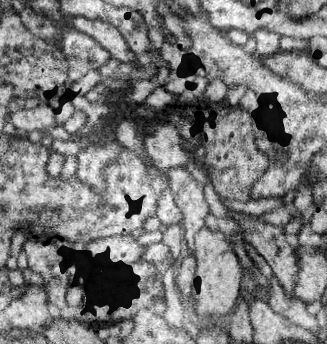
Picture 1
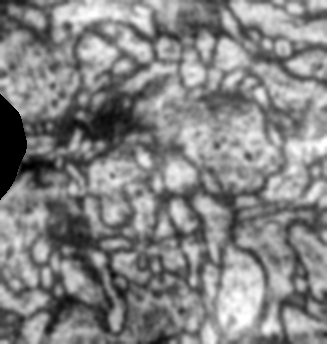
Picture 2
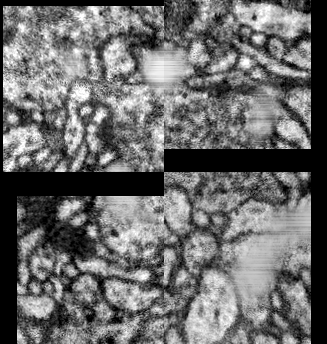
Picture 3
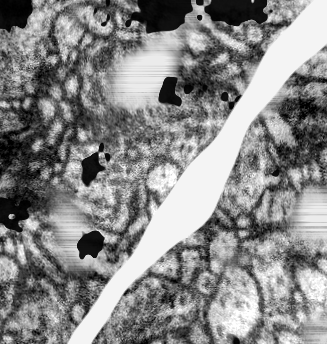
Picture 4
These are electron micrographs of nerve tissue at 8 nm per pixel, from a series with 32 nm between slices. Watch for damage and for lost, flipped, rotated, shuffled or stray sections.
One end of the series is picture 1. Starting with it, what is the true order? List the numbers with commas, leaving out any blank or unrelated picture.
1, 2, 4, 3

